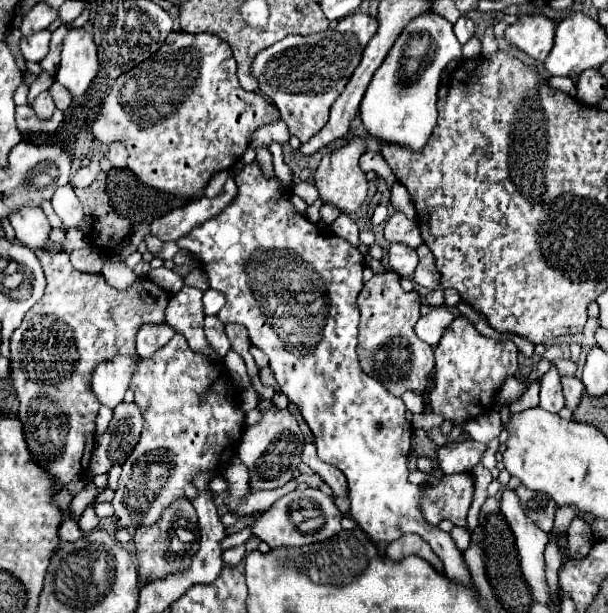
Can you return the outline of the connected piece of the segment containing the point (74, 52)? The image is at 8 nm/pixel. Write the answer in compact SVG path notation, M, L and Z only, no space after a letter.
M67 23L67 35L63 39L61 63L55 79L79 97L89 89L97 69L97 47L91 33L85 27L73 27L73 23Z

